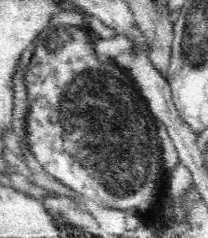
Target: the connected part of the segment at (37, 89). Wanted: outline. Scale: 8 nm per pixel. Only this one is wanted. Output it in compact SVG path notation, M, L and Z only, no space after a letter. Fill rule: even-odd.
M54 26L40 32L25 74L30 103L25 126L26 142L30 146L30 154L43 171L84 198L92 199L101 207L138 210L142 201L156 204L161 197L156 190L160 169L163 168L163 149L157 135L157 120L129 72L116 64L109 65L98 60L94 40L96 36L86 26ZM48 38L60 40L60 45L54 51L47 49L45 41Z

